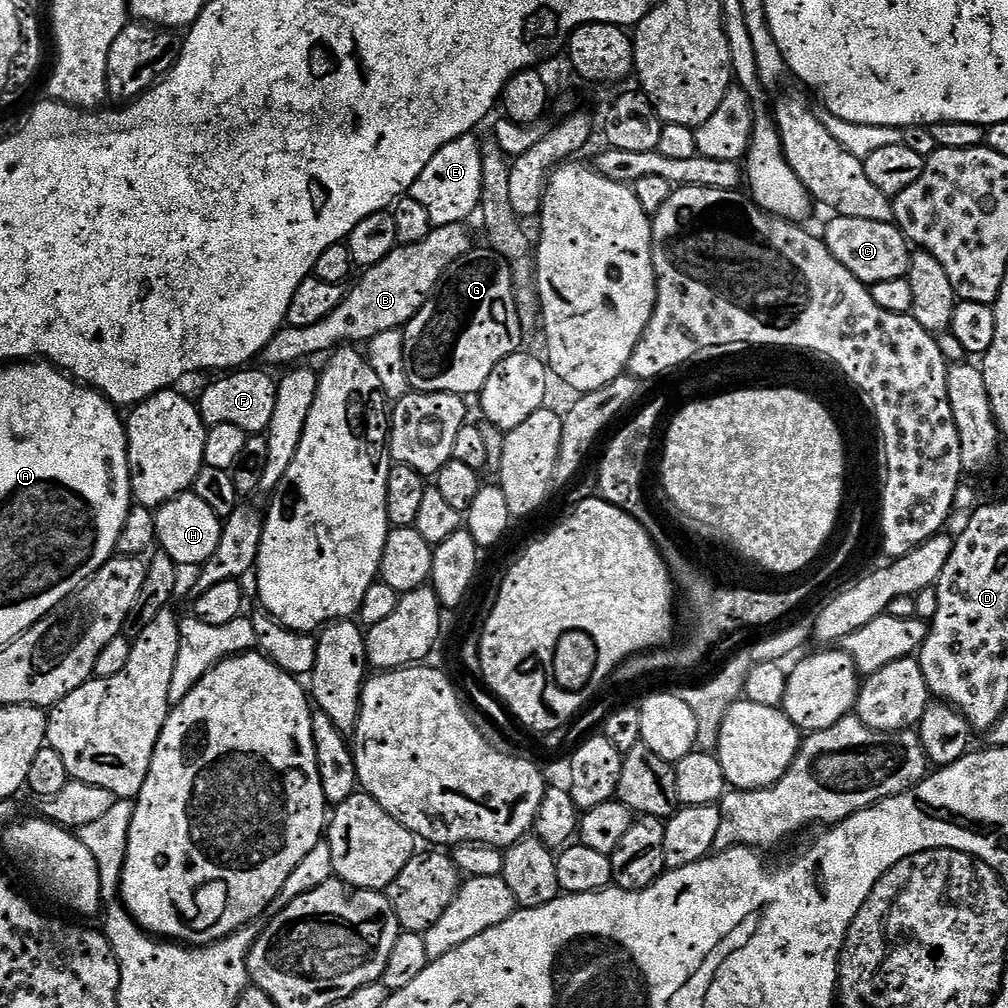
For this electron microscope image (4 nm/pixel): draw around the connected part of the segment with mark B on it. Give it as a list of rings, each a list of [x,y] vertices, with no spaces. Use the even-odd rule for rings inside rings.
[[[441,224],[433,227],[432,233],[422,242],[397,246],[389,256],[382,258],[382,262],[378,262],[373,268],[363,269],[361,276],[364,277],[356,285],[351,285],[347,289],[344,301],[332,313],[326,314],[321,321],[301,328],[285,326],[276,331],[274,338],[270,338],[270,342],[264,347],[262,360],[265,360],[268,364],[296,366],[301,362],[308,362],[311,356],[322,355],[321,357],[323,357],[341,346],[360,346],[369,340],[373,340],[378,334],[403,329],[419,314],[422,306],[433,293],[441,287],[446,273],[455,265],[456,261],[461,256],[466,256],[473,251],[474,244],[472,244],[471,238],[468,237],[466,229],[467,227],[464,224]]]

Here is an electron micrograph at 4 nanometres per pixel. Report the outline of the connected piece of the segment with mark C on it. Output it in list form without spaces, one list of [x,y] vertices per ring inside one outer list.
[[[833,215],[832,221],[822,231],[824,245],[858,278],[866,285],[878,282],[887,282],[889,278],[905,278],[908,274],[908,264],[912,260],[910,245],[900,233],[895,223],[867,221],[864,218],[852,218]]]

